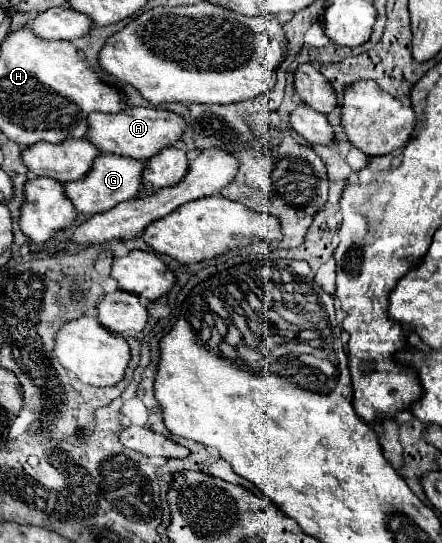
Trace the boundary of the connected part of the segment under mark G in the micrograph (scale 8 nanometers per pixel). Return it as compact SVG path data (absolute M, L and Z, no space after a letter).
M100 155L92 169L88 171L88 175L80 181L72 181L66 183L66 197L74 203L78 213L86 213L86 215L94 215L94 213L102 213L108 211L112 207L116 207L122 201L130 201L138 197L140 185L142 185L142 171L146 167L146 161L138 161L132 157L120 157L120 155Z

